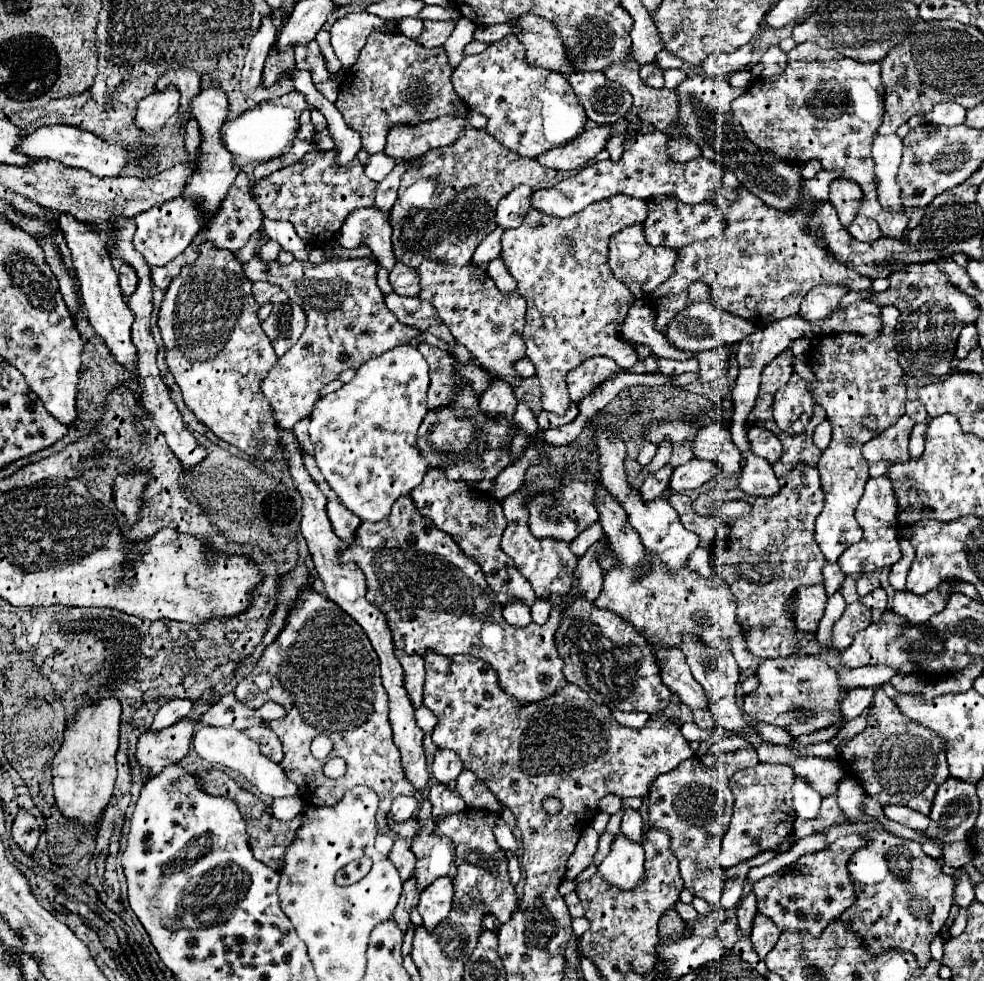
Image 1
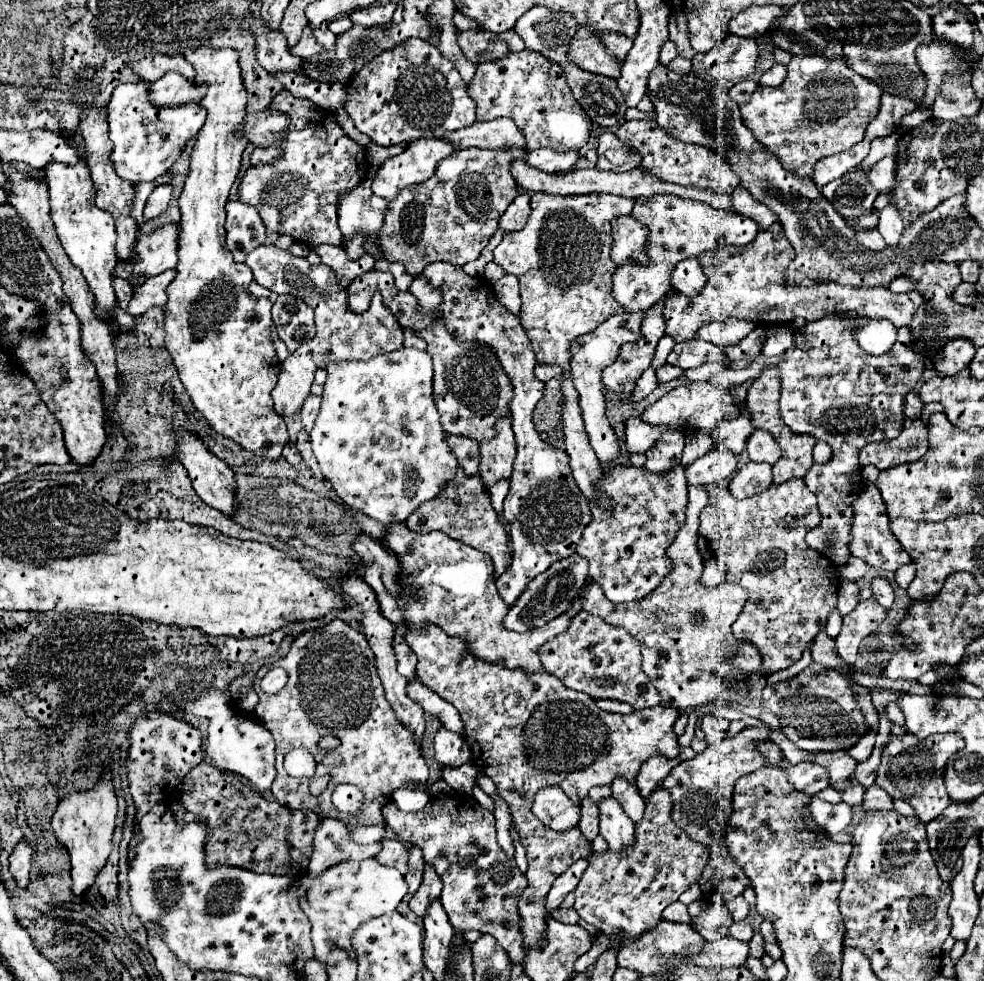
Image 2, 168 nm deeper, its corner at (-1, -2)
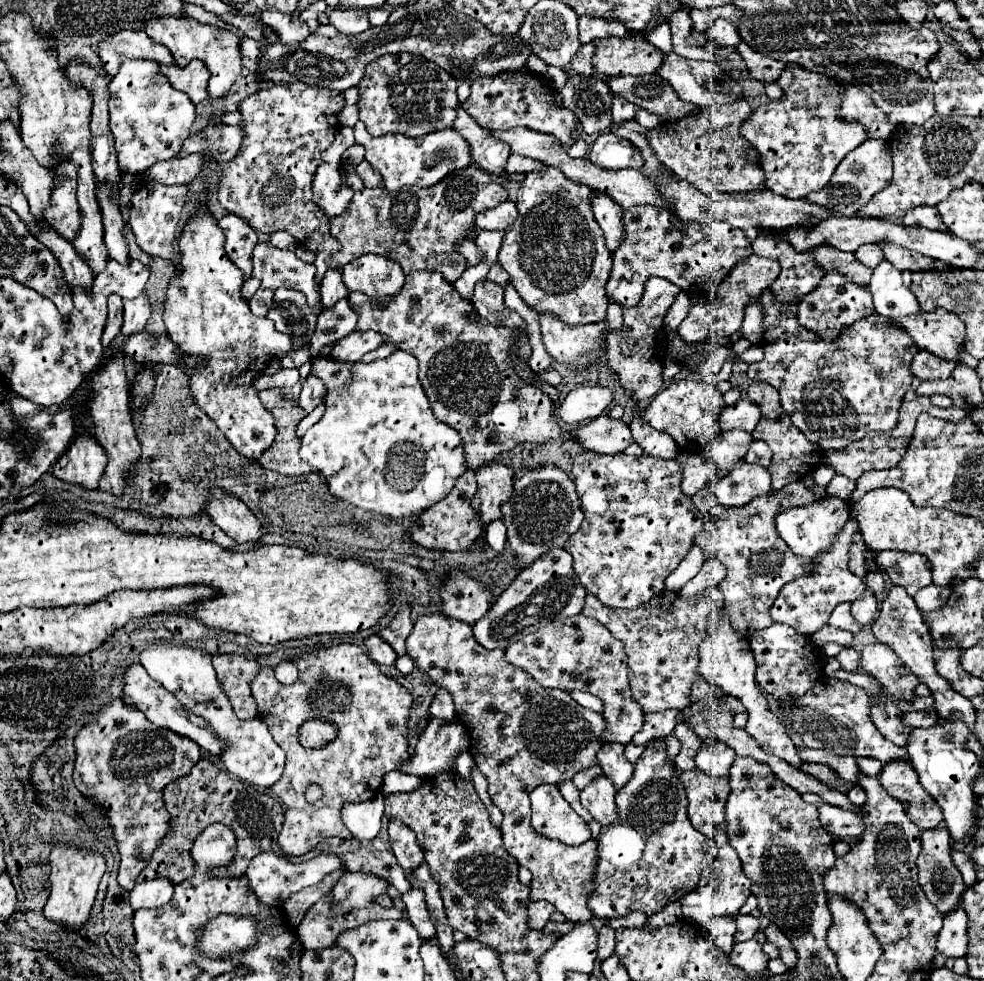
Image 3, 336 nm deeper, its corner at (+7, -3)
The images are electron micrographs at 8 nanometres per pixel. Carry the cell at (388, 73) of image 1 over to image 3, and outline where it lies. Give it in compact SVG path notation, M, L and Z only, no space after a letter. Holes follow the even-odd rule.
M397 53L397 55L385 55L377 61L371 61L367 65L365 77L357 85L361 99L359 99L359 119L365 123L367 131L375 137L385 133L405 133L409 137L421 137L439 129L453 127L453 121L457 117L455 107L459 105L457 99L457 81L449 77L439 65L433 65L433 61L425 61L425 57L417 57L411 53Z

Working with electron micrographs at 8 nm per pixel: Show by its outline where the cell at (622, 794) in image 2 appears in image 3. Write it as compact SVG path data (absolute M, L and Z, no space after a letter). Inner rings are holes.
M605 743L597 753L597 761L599 761L603 773L615 783L617 791L633 775L633 765L625 759L623 751L625 751L625 745L621 745L621 743Z

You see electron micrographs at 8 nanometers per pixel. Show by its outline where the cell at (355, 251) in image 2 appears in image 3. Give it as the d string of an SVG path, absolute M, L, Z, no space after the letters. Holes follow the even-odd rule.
M469 165L467 169L453 171L443 181L439 181L433 187L419 189L419 187L401 187L399 191L387 191L387 189L363 189L353 195L353 201L349 203L349 211L345 211L341 217L329 219L331 235L341 241L343 249L336 253L318 252L313 264L316 267L316 282L321 285L323 275L327 269L342 269L349 261L363 255L363 253L375 253L385 255L393 261L397 261L407 275L409 271L439 271L447 277L449 283L455 283L461 273L467 269L467 261L463 255L459 255L453 249L453 243L457 239L463 239L469 229L475 229L475 215L483 209L493 209L493 205L499 205L501 201L507 201L507 191L503 185L499 185L495 179L491 179L485 171L481 171L477 165Z

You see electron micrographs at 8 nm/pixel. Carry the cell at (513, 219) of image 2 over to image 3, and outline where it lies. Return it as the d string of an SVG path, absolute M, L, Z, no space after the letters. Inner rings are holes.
M505 201L493 209L487 209L487 211L481 211L479 217L475 219L475 227L479 229L487 229L487 231L495 231L495 229L501 229L501 231L507 231L513 221L517 219L517 207L513 201Z

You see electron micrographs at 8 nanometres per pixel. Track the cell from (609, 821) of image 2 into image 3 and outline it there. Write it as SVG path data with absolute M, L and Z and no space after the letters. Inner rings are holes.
M599 775L581 791L581 803L595 821L599 821L601 825L609 825L617 819L615 793L615 785L605 775Z

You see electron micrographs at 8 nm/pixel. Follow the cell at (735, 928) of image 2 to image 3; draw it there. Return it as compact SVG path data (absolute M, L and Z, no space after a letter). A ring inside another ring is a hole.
M737 915L737 933L735 941L747 941L753 939L759 933L759 919L753 915Z

